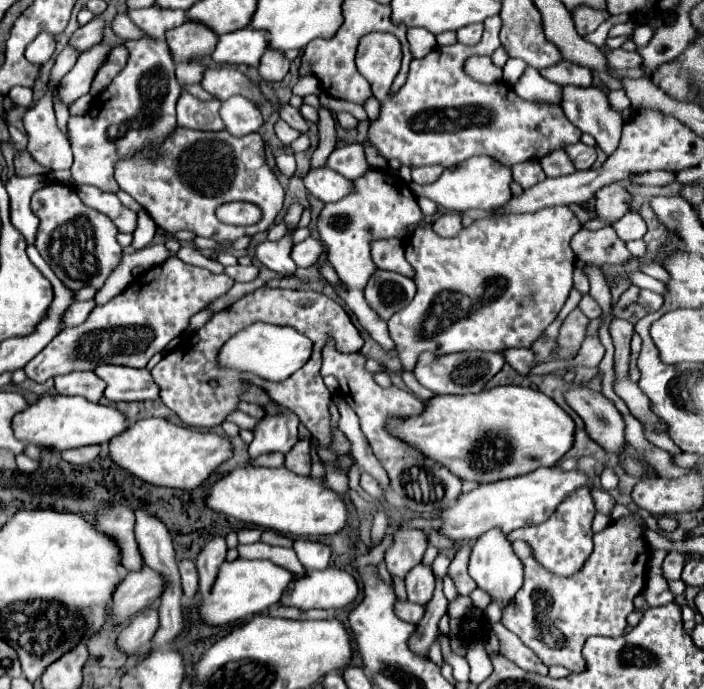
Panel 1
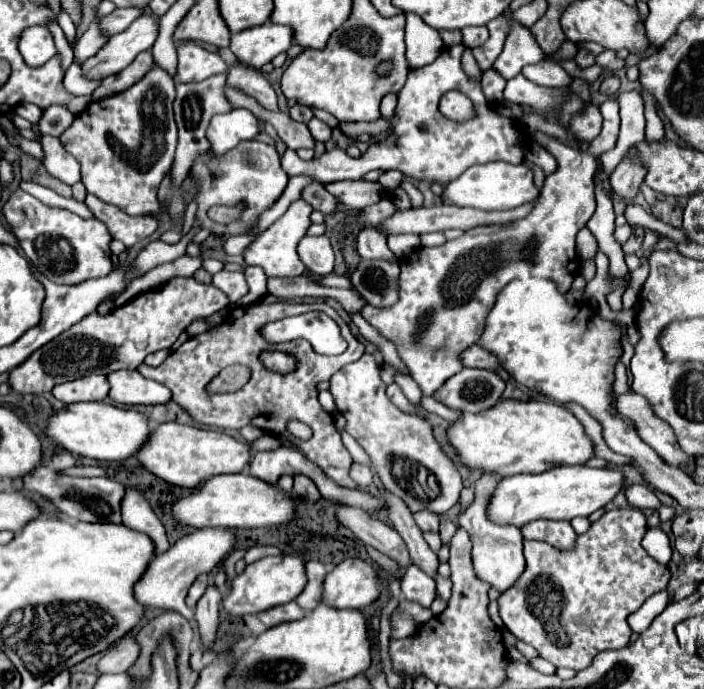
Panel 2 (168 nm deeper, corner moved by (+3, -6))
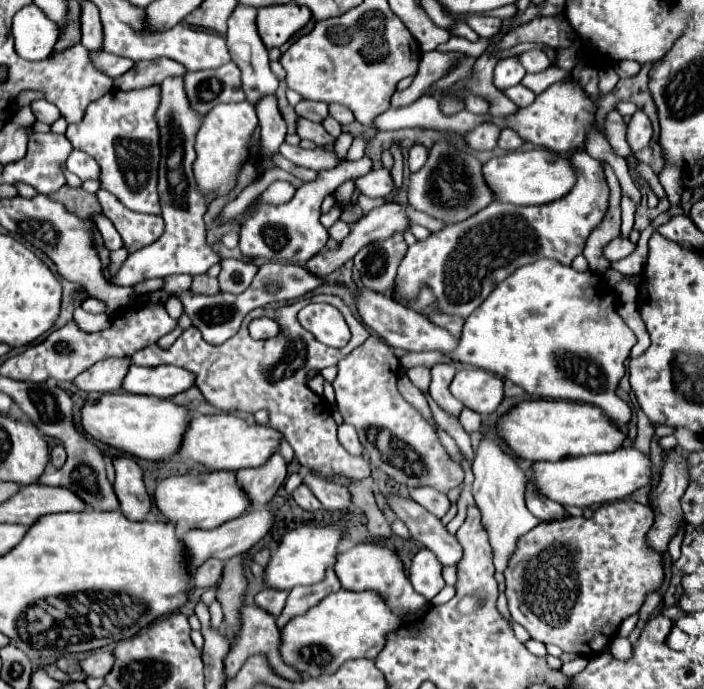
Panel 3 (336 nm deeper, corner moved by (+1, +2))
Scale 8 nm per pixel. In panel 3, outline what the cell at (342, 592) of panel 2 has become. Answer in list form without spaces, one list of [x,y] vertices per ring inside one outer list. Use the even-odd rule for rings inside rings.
[[[357,544],[357,546],[353,546],[351,550],[337,556],[335,574],[337,574],[343,590],[351,590],[351,592],[375,590],[375,592],[379,592],[385,598],[391,612],[395,616],[401,616],[401,618],[405,618],[409,614],[417,614],[419,610],[423,610],[429,604],[421,594],[417,594],[413,590],[411,582],[407,580],[407,576],[403,572],[403,564],[397,558],[397,554],[391,552],[385,546],[377,546],[377,544]]]

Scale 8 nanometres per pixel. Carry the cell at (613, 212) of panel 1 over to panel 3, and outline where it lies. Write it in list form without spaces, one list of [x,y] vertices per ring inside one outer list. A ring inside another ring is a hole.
[[[637,110],[627,126],[627,142],[631,146],[631,152],[641,152],[643,148],[647,148],[651,142],[651,136],[653,136],[653,130],[647,114]]]

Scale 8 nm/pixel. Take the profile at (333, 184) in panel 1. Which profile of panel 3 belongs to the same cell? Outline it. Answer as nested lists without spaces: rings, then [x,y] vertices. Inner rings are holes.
[[[377,168],[377,170],[371,170],[369,174],[361,176],[361,178],[355,178],[355,188],[369,196],[369,198],[385,198],[391,188],[393,188],[393,180],[391,180],[391,174],[389,170],[385,168]]]

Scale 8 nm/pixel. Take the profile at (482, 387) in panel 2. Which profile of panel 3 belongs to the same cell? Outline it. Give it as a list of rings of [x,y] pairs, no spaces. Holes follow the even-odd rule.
[[[481,368],[459,370],[449,390],[457,400],[481,416],[493,414],[503,400],[503,380]]]

